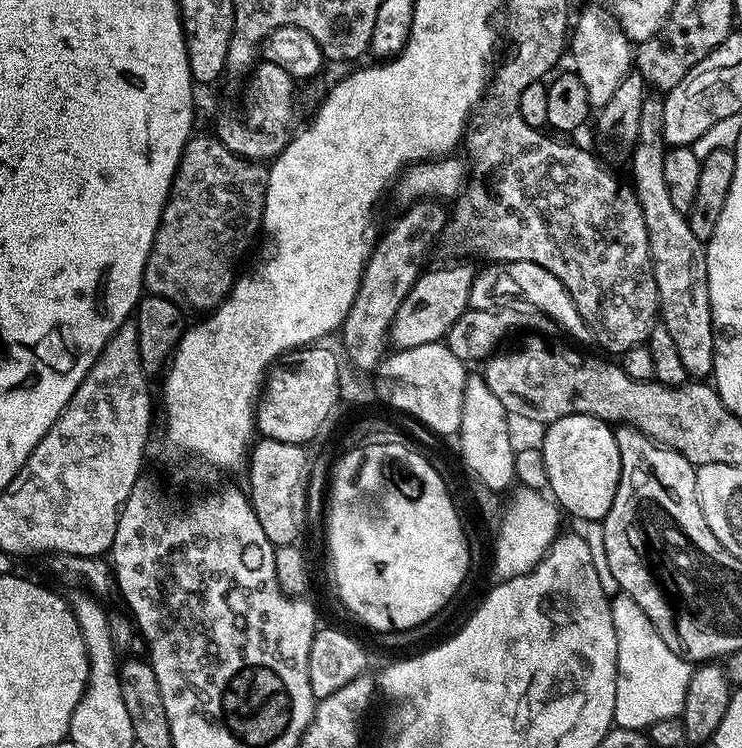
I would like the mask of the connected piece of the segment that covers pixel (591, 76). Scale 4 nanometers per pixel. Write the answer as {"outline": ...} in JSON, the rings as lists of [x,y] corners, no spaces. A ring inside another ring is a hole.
{"outline":[[[603,7],[588,8],[580,17],[575,17],[574,27],[570,32],[570,56],[576,76],[582,78],[586,86],[589,105],[599,110],[604,107],[610,98],[614,98],[614,90],[626,78],[628,72],[634,68],[634,44],[628,35],[620,28],[611,11]]]}

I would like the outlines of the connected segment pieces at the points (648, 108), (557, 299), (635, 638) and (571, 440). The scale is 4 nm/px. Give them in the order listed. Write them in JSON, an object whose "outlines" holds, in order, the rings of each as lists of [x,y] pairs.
{"outlines":[[[[649,91],[642,102],[642,122],[640,136],[637,138],[632,154],[632,180],[634,191],[642,206],[642,214],[646,218],[646,230],[652,247],[652,265],[658,282],[660,295],[660,320],[670,330],[674,342],[678,342],[678,354],[686,365],[689,377],[708,378],[713,375],[712,367],[716,361],[716,328],[712,325],[712,303],[708,289],[708,249],[705,241],[694,234],[690,228],[687,215],[674,206],[670,196],[670,186],[666,182],[666,162],[664,153],[664,96],[659,91]]],[[[505,260],[503,262],[492,262],[488,268],[480,268],[476,277],[472,279],[470,286],[470,298],[468,299],[469,308],[474,310],[495,310],[505,306],[527,306],[548,317],[553,325],[561,324],[572,336],[589,335],[590,329],[585,324],[582,314],[574,306],[574,298],[562,286],[550,270],[538,266],[534,262],[514,262]]],[[[616,594],[610,600],[618,638],[614,724],[617,728],[650,730],[658,722],[677,719],[684,711],[693,665],[678,655],[654,630],[634,598]]],[[[570,414],[547,425],[543,432],[548,488],[555,503],[580,520],[603,521],[614,502],[622,470],[613,425],[586,414]]]]}

